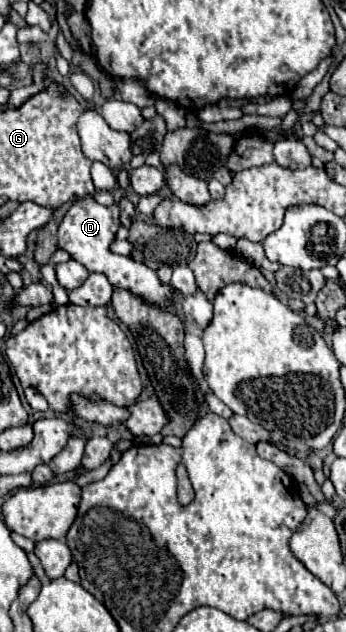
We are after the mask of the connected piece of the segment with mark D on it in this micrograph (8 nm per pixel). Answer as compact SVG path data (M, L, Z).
M85 196L85 198L71 204L63 222L59 224L59 248L67 250L89 272L103 272L114 288L129 290L155 308L171 308L173 306L173 292L175 292L175 288L171 284L161 282L157 272L145 264L135 262L125 256L111 254L109 246L115 240L115 232L119 226L121 226L119 224L119 208L115 204L101 206L93 200L93 196Z

